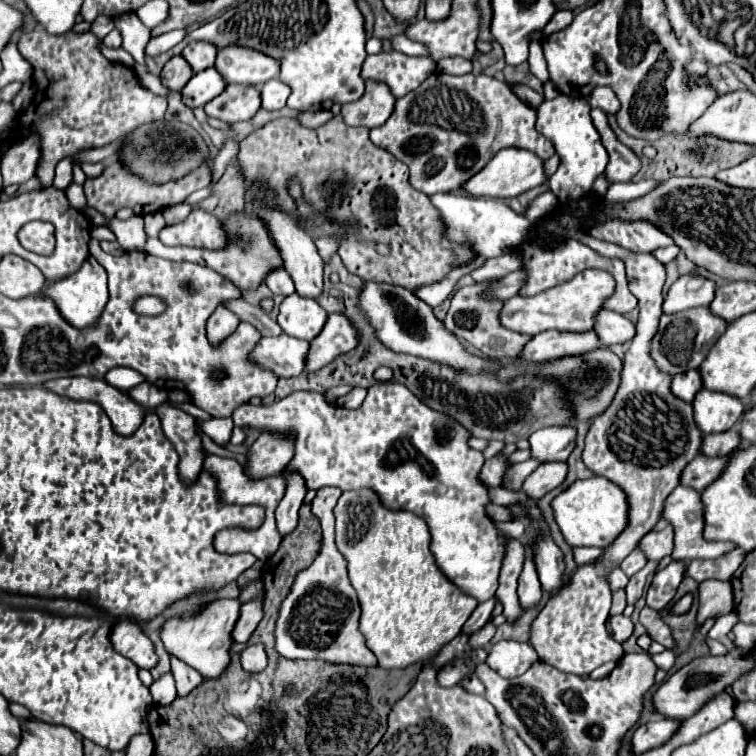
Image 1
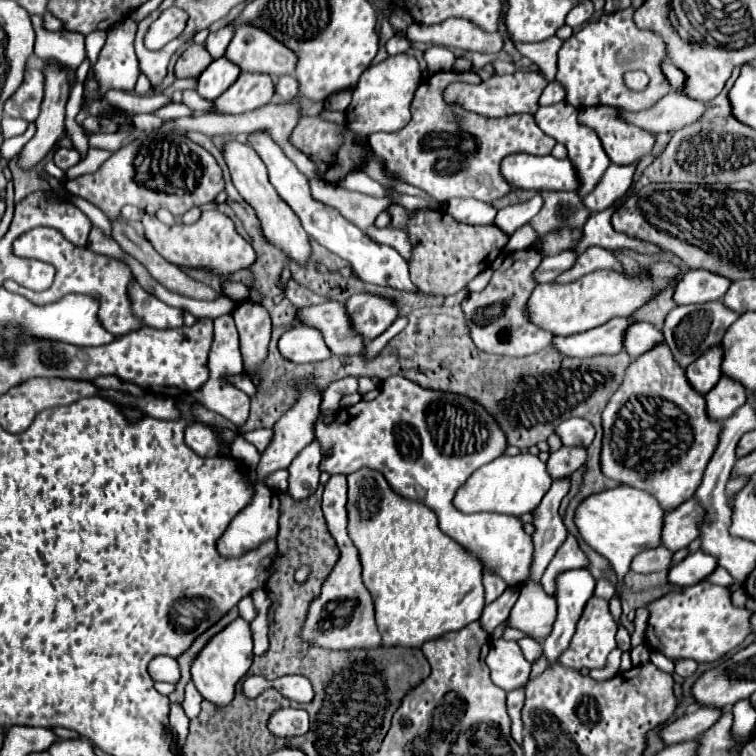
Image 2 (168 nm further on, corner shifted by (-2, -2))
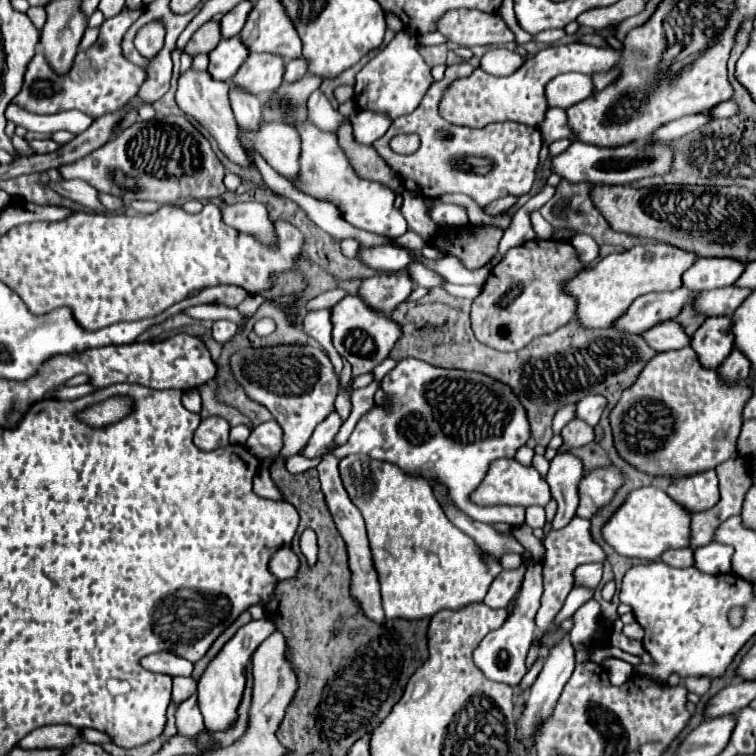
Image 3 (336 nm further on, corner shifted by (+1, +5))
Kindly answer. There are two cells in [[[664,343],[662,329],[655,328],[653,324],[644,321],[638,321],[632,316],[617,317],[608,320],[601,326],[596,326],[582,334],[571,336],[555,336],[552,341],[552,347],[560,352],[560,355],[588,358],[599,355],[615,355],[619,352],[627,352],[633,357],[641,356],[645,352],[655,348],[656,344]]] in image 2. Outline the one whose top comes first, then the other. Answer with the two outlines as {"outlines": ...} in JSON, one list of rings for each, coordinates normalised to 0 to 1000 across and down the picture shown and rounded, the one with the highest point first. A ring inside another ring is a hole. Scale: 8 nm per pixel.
{"outlines":[[[[836,418],[816,419],[770,442],[750,446],[735,443],[731,447],[730,459],[734,459],[741,470],[762,474],[813,470],[825,464],[828,437],[839,426],[841,422]]],[[[841,423],[828,437],[824,452],[825,466],[844,472],[866,460],[866,456],[872,454],[878,454],[876,435],[866,434],[858,426]]]]}

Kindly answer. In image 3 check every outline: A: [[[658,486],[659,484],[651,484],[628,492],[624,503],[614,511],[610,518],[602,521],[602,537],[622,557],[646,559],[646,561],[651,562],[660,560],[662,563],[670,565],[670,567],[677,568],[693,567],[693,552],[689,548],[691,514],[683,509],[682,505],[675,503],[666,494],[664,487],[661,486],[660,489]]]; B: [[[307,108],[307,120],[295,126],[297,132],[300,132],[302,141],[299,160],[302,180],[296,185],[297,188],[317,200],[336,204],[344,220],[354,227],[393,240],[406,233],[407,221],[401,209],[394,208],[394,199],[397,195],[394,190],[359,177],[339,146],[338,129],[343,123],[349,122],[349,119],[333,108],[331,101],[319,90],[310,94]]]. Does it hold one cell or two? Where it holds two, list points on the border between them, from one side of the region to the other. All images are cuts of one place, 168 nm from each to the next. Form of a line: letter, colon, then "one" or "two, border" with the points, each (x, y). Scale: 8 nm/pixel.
A: two, border (688, 547), (667, 548), (658, 559)
B: two, border (307, 120), (323, 131), (336, 133)

